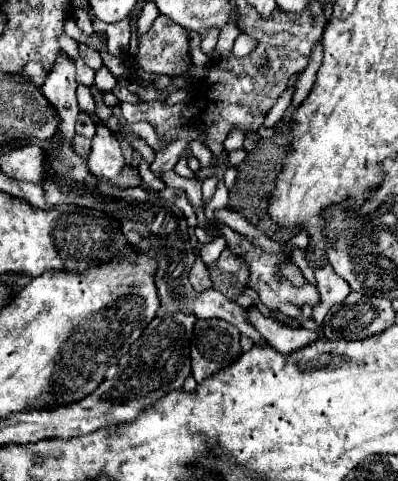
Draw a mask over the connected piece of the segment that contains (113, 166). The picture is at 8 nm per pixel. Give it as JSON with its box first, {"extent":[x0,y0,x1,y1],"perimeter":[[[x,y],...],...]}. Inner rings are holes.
{"extent":[86,123,124,179],"perimeter":[[[102,123],[96,125],[96,135],[92,137],[92,147],[86,163],[96,177],[106,177],[106,179],[118,177],[118,173],[124,167],[124,157],[118,139]]]}

